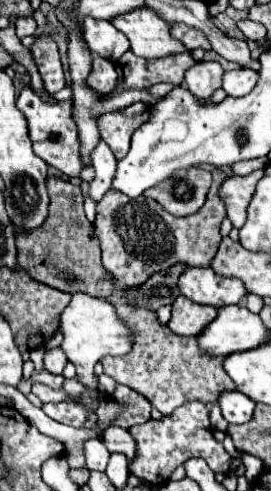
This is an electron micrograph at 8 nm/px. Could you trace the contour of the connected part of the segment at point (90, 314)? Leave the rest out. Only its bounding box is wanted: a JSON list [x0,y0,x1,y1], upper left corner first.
[60,294,134,390]

